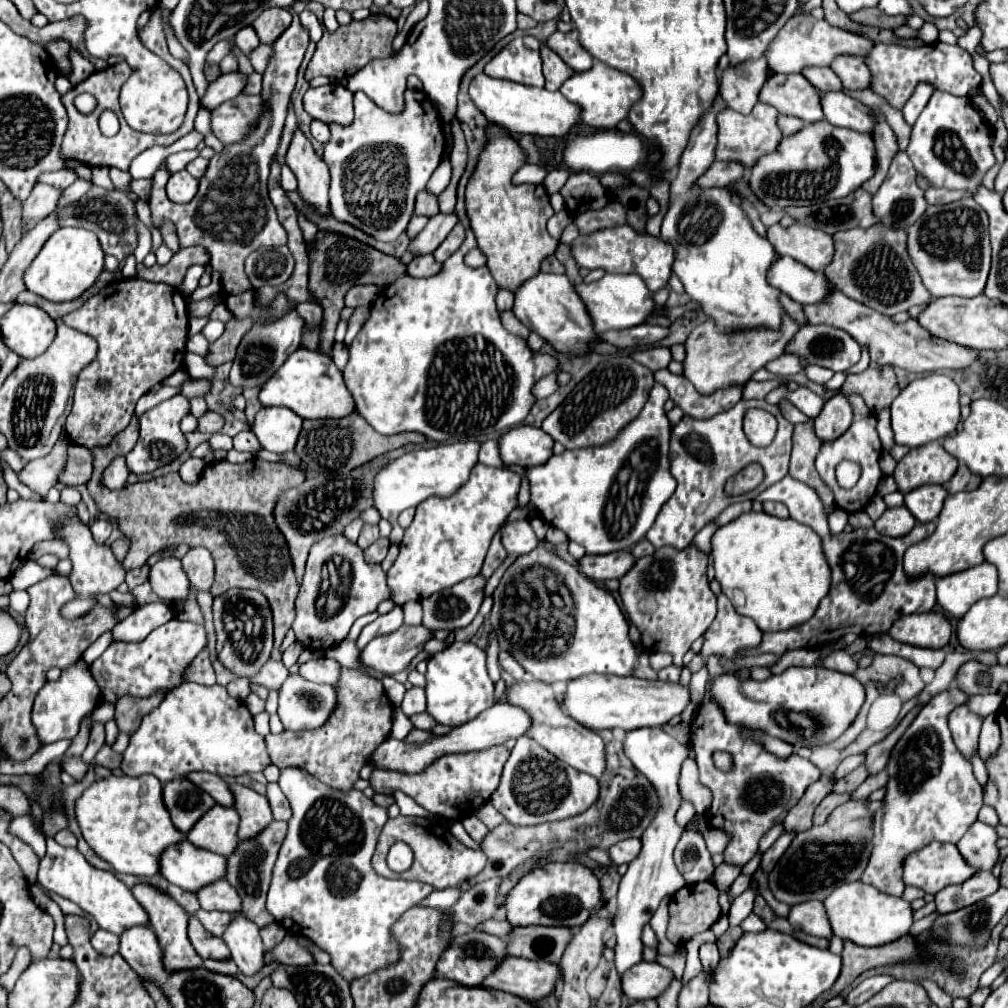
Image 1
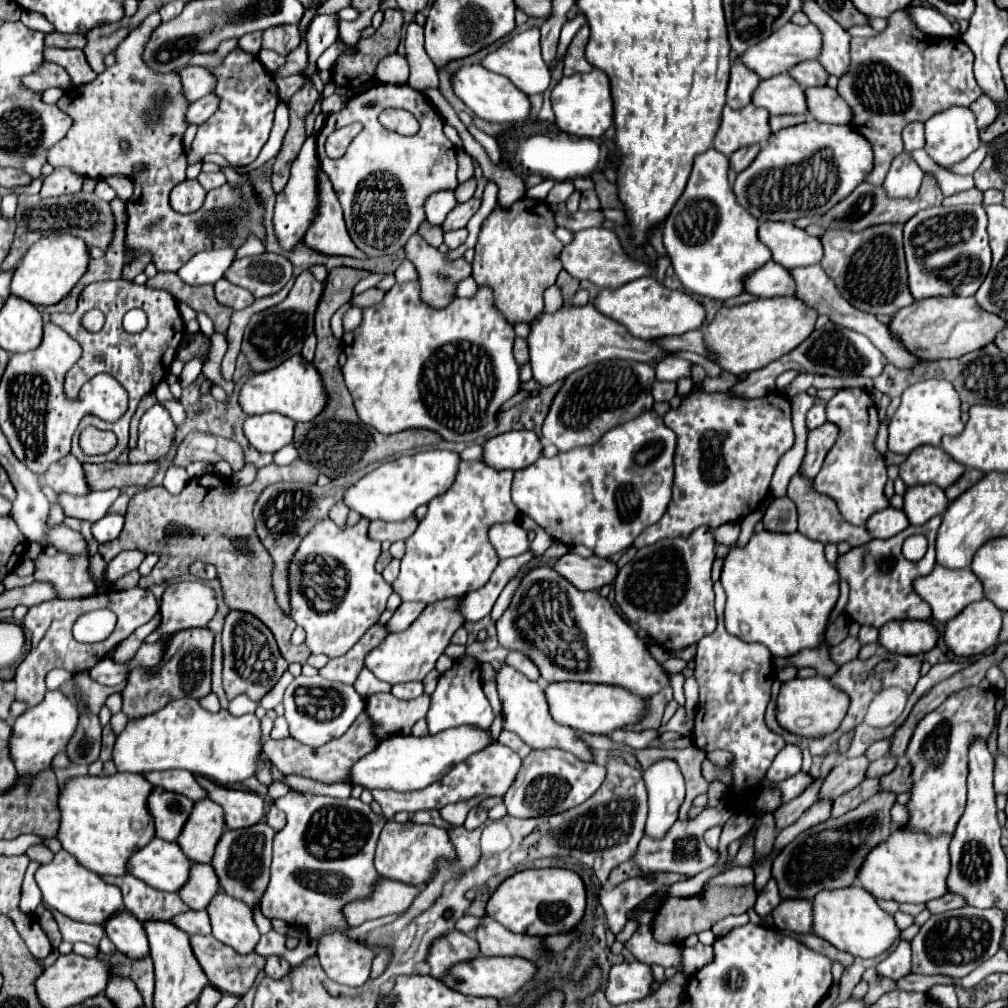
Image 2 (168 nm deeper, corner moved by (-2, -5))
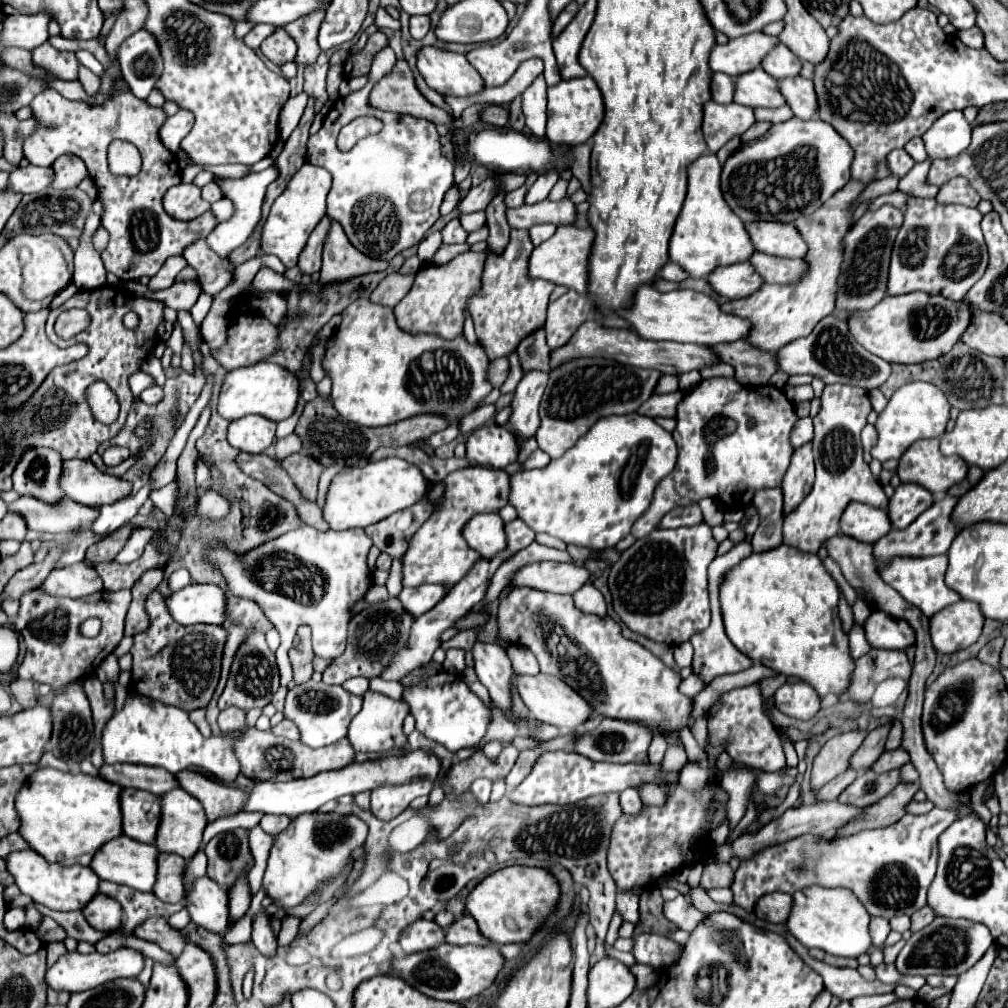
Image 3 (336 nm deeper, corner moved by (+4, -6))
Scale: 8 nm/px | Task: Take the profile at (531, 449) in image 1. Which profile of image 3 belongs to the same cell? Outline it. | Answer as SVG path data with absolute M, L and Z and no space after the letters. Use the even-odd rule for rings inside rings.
M483 425L471 433L467 439L467 461L471 465L487 465L495 469L505 469L509 463L517 461L519 441L517 437L501 425Z

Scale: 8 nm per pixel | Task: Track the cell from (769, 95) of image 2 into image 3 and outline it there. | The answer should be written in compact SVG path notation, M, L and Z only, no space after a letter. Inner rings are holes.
M753 69L749 71L749 75L741 75L737 79L735 103L749 105L753 109L757 107L775 109L785 105L785 97L781 95L781 91L777 91L777 81L769 73Z

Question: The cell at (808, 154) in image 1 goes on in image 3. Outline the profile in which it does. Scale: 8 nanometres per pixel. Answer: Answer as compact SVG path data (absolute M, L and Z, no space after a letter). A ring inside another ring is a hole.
M813 117L809 121L803 119L789 119L779 125L773 125L765 135L759 139L739 147L723 165L721 173L721 191L725 195L725 201L737 213L745 223L753 221L785 221L793 223L801 215L811 215L821 207L829 197L833 197L845 183L851 181L851 163L853 163L853 151L849 143L833 127L819 117Z

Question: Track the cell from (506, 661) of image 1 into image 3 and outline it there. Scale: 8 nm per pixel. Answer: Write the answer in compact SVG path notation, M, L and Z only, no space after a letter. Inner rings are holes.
M509 645L507 655L509 655L517 675L537 675L539 673L537 659L529 649L525 649L521 645Z

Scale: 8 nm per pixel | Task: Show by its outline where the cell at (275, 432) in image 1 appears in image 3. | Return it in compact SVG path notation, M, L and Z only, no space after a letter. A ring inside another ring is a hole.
M249 415L245 419L231 421L227 439L229 443L247 453L263 453L275 439L277 423L263 419L261 415Z

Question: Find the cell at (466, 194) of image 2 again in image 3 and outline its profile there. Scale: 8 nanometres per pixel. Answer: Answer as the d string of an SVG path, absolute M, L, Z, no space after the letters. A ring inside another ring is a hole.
M451 187L451 189L447 191L447 195L445 195L445 199L443 199L443 205L441 205L441 215L443 215L443 217L445 217L445 215L449 215L449 213L457 207L459 199L461 199L459 189L457 189L457 187Z

